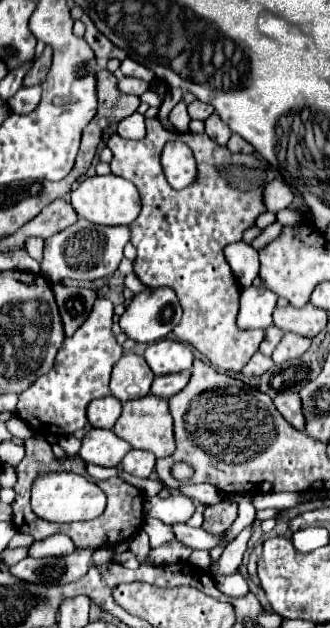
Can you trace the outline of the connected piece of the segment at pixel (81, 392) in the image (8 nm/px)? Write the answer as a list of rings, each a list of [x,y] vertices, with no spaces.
[[[97,299],[87,321],[67,337],[55,357],[53,369],[39,377],[27,391],[19,395],[17,417],[33,425],[43,433],[71,435],[87,425],[85,407],[89,401],[109,395],[111,367],[123,355],[123,347],[113,335],[113,303],[109,299]]]

